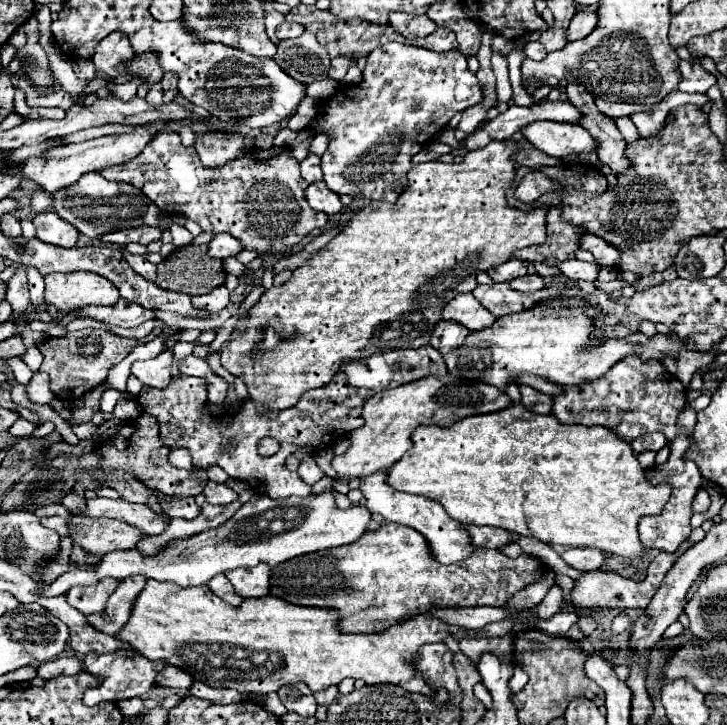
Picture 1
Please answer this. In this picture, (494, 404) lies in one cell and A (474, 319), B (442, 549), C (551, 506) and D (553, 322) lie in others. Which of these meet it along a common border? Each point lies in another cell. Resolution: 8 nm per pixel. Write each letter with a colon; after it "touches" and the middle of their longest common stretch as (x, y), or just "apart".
A: apart
B: touches (372, 473)
C: touches (444, 426)
D: touches (475, 380)

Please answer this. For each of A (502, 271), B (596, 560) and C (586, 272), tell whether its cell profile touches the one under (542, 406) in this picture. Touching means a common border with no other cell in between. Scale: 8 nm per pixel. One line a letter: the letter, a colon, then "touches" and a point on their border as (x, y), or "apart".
A: apart
B: apart
C: apart

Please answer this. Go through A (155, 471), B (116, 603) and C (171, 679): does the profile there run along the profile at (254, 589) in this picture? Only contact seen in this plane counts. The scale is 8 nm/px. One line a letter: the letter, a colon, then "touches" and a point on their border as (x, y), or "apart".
A: apart
B: apart
C: apart

